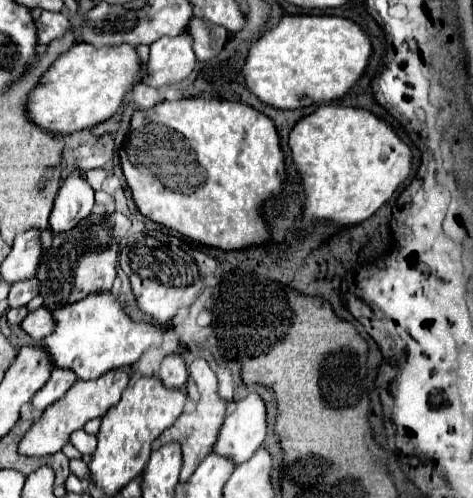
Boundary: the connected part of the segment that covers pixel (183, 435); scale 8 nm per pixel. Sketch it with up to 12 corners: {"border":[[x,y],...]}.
{"border":[[203,358],[189,366],[201,392],[152,444],[183,450],[181,482],[211,452],[227,402]]}

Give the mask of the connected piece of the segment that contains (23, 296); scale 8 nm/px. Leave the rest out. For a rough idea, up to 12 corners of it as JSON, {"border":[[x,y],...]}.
{"border":[[35,278],[13,284],[9,308],[27,306],[39,290]]}

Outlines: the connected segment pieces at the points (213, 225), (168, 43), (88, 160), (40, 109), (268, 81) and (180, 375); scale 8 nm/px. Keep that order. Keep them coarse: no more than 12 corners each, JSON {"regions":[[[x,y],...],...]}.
{"regions":[[[201,96],[133,114],[143,216],[221,250],[269,238],[265,114]],[[187,32],[149,46],[143,82],[185,80],[195,66]],[[113,136],[95,138],[61,152],[59,182],[111,164]],[[75,44],[29,92],[59,136],[119,110],[143,70],[133,46]],[[285,14],[245,58],[247,88],[295,110],[341,98],[367,34],[339,16]],[[181,354],[165,356],[161,382],[183,390],[189,378]]]}

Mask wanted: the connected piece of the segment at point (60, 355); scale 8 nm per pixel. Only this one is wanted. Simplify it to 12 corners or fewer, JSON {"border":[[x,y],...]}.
{"border":[[111,292],[53,312],[39,344],[79,380],[129,368],[167,328]]}

